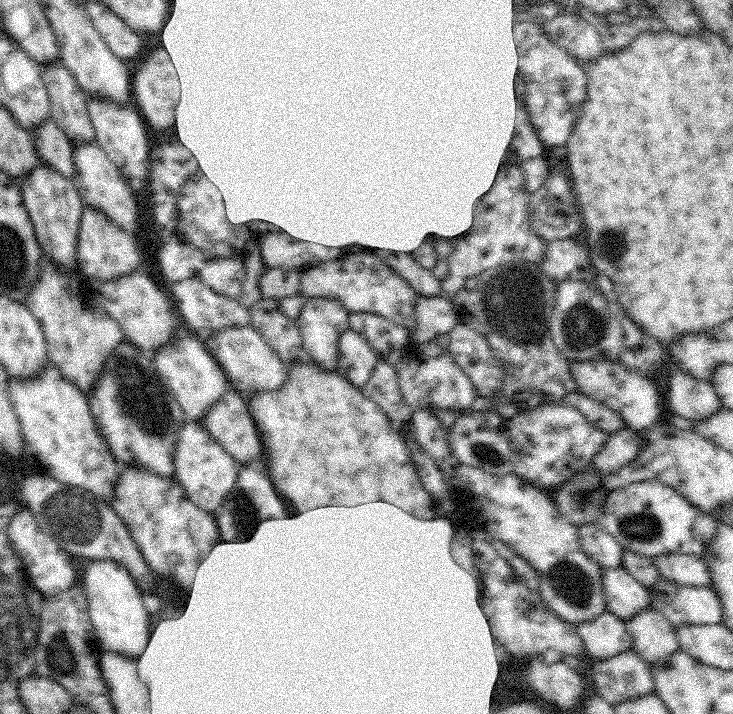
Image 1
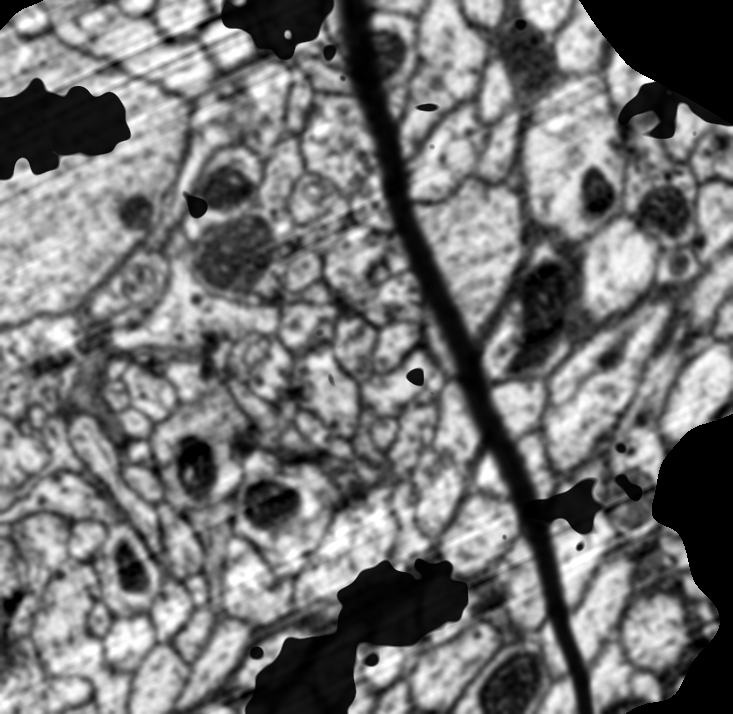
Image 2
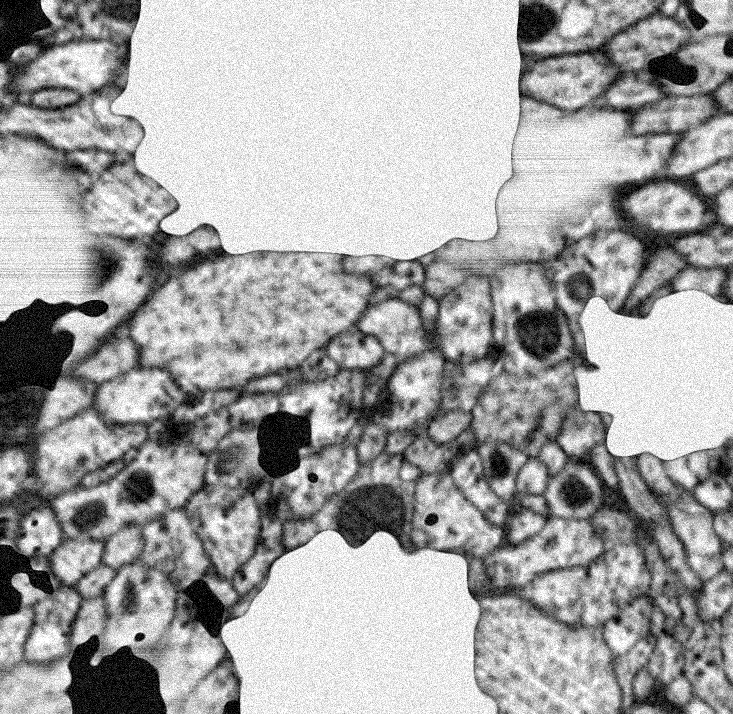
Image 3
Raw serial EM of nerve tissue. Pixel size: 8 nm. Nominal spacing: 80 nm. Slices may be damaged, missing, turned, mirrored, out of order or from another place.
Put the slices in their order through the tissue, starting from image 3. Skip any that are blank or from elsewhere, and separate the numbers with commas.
3, 1, 2

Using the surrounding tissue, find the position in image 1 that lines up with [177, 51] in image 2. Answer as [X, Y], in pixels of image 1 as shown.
[719, 371]

